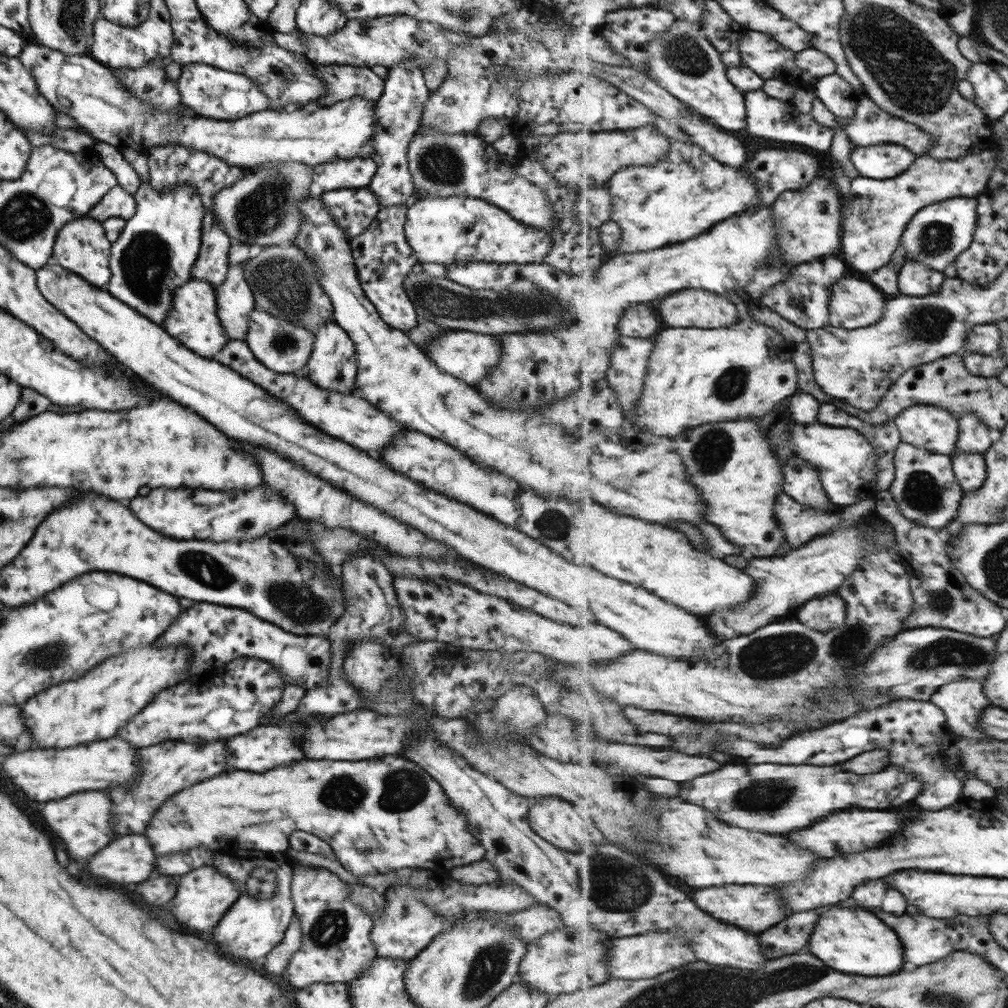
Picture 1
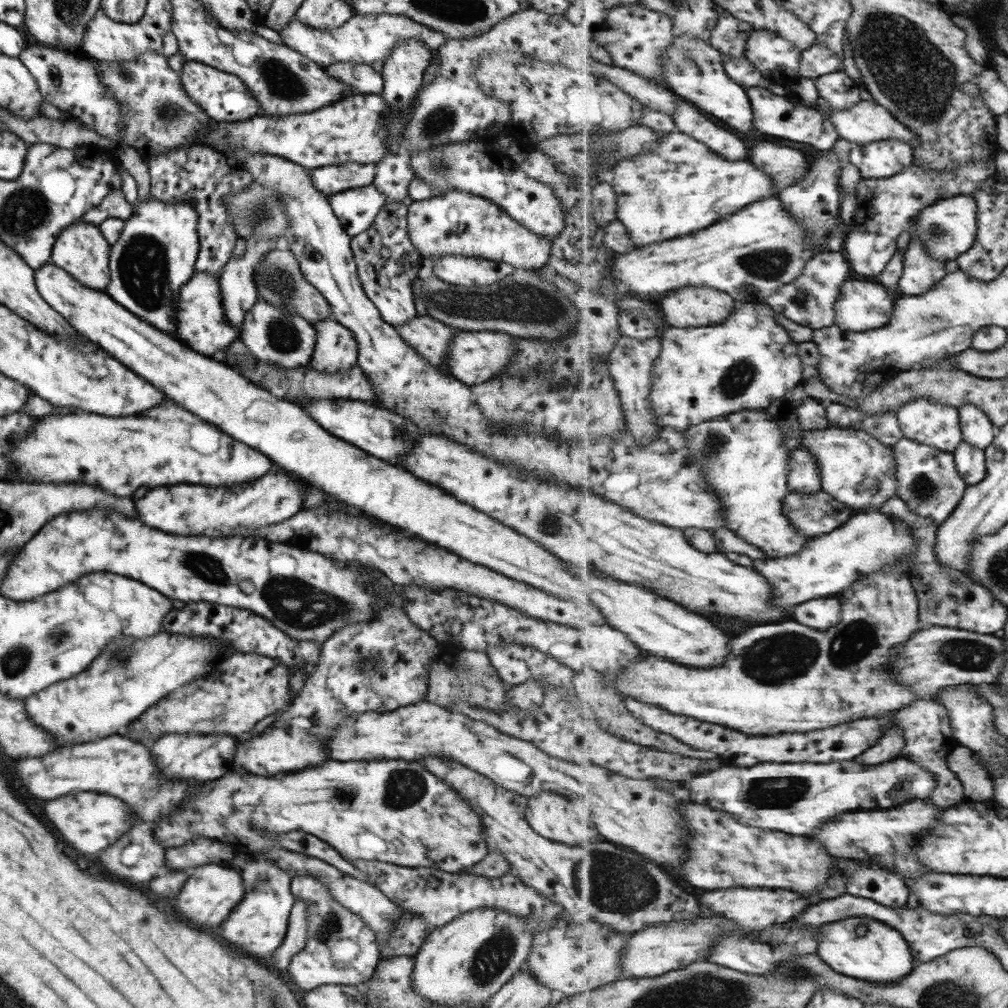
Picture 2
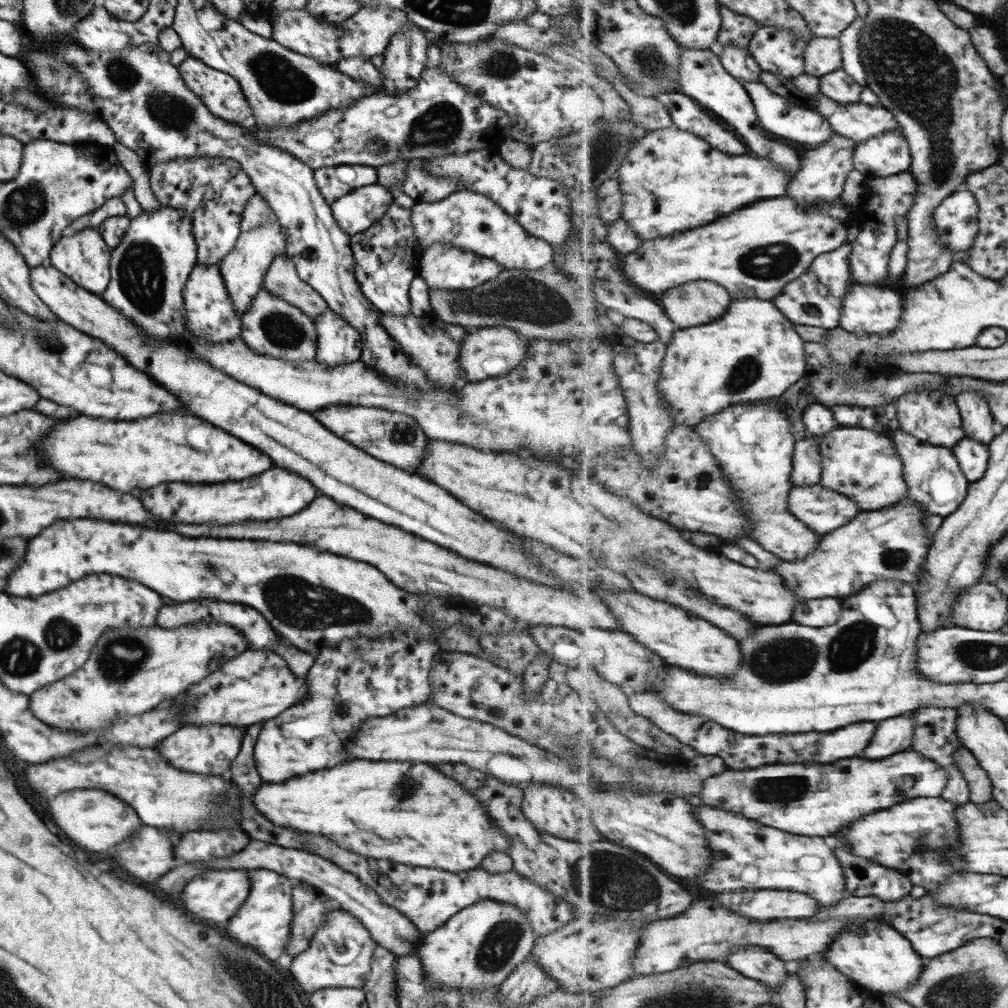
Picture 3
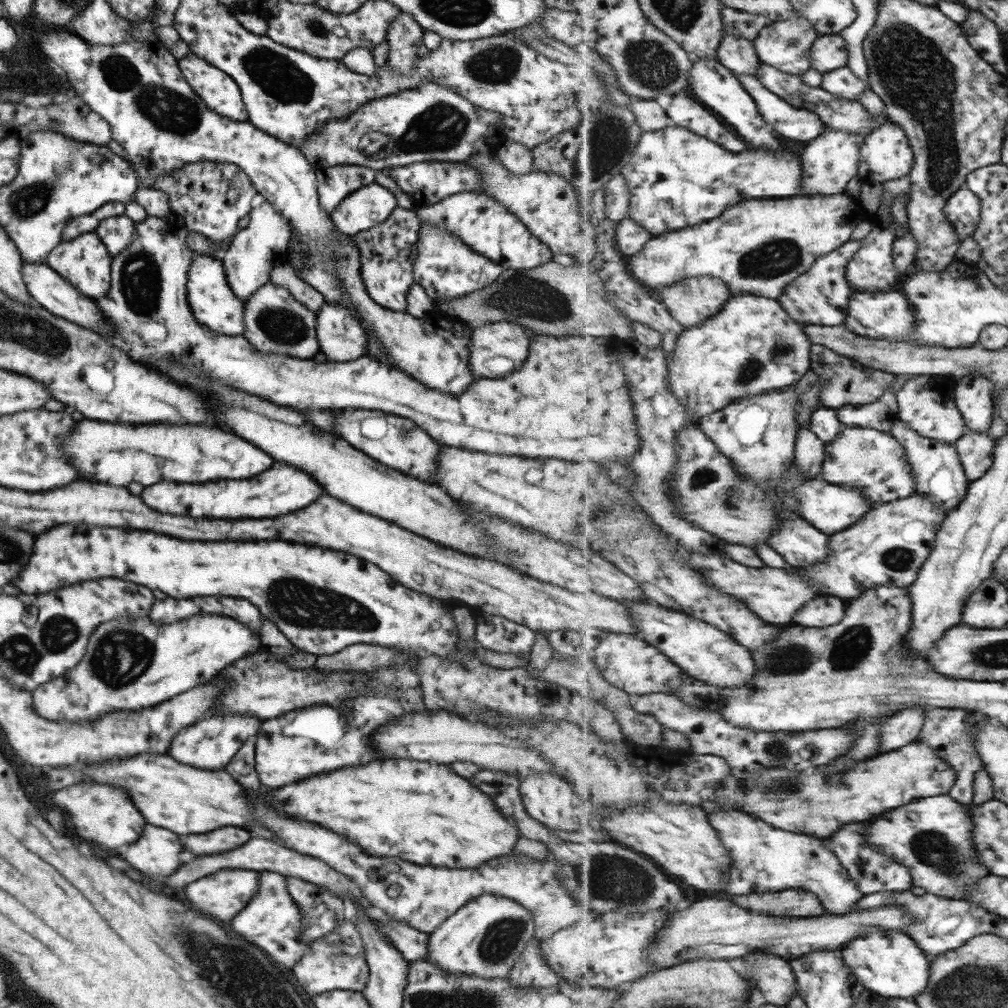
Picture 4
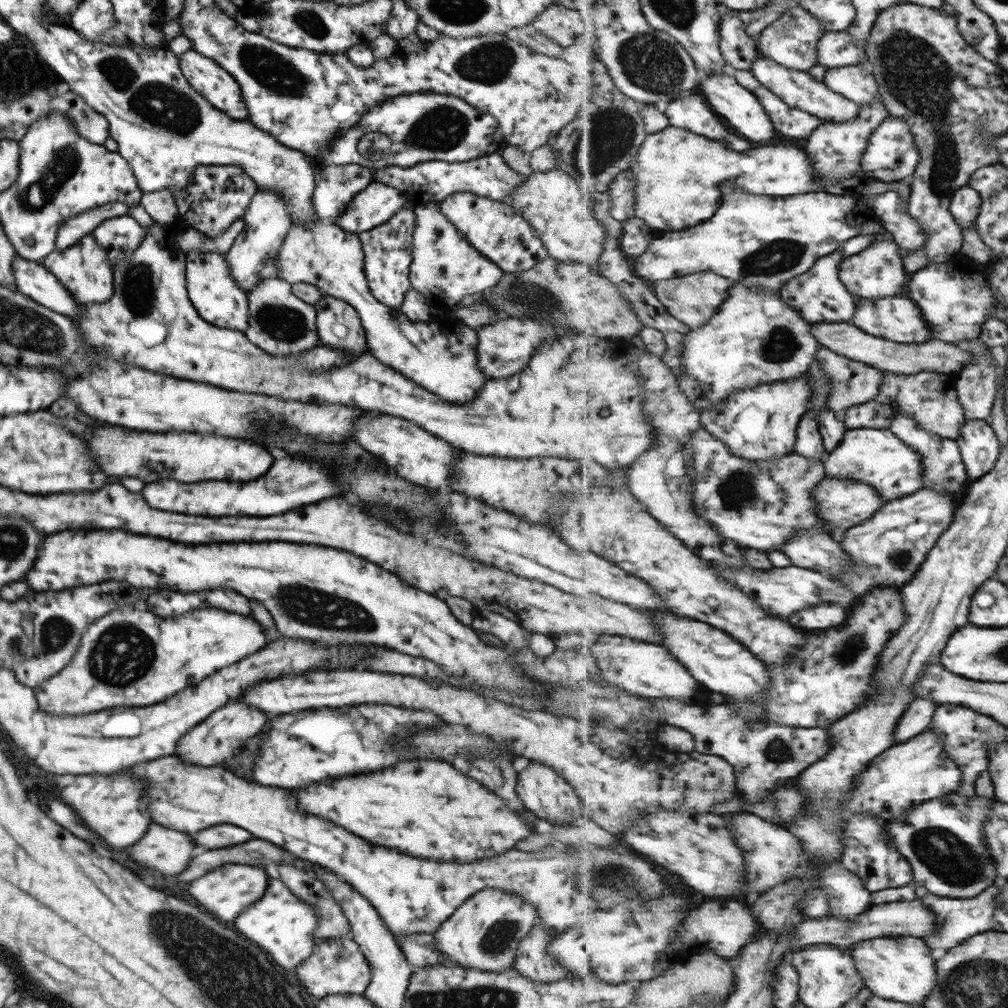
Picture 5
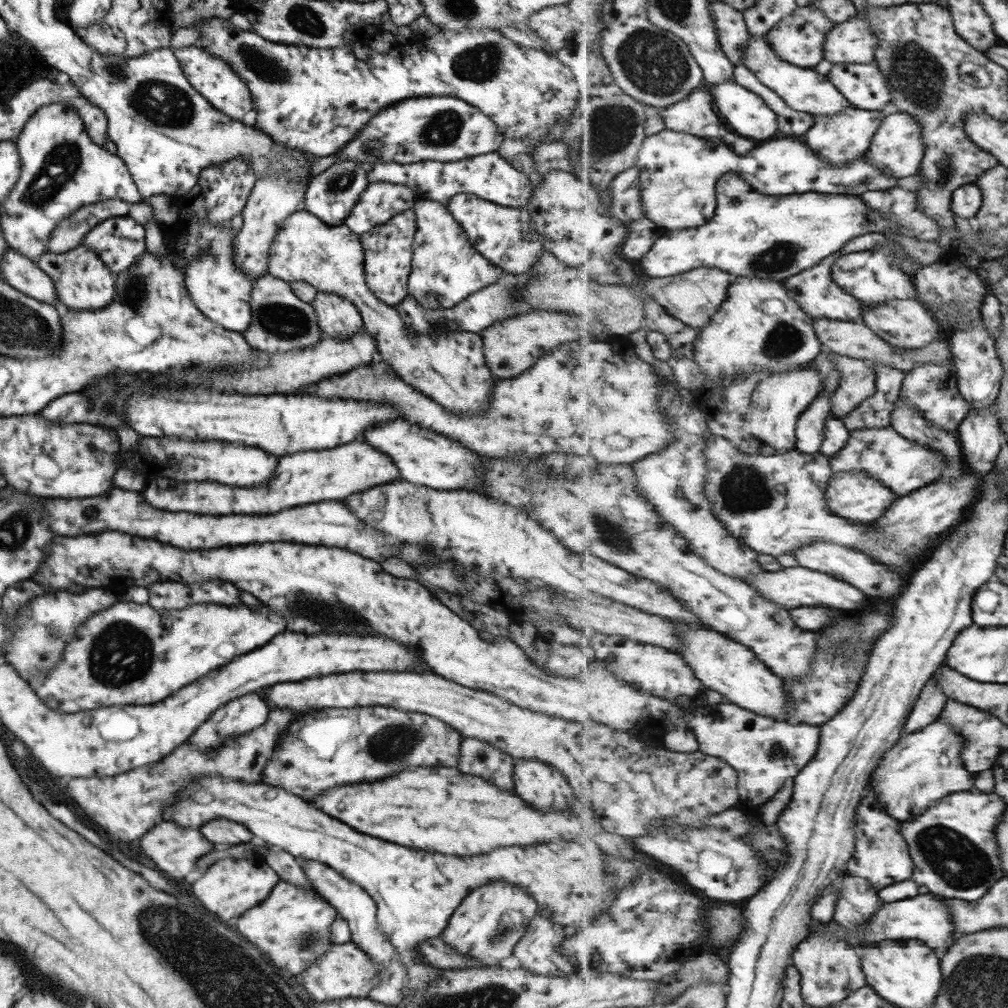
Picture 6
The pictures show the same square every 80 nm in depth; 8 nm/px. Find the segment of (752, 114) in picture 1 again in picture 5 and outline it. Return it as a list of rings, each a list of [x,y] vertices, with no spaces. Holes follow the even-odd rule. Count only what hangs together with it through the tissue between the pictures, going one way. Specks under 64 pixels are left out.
[[[734,70],[733,73],[747,90],[753,91],[753,94],[761,98],[763,106],[767,108],[767,112],[771,112],[772,121],[777,124],[777,130],[781,134],[809,137],[821,126],[822,119],[797,108],[789,108],[780,96],[761,84],[752,71]]]

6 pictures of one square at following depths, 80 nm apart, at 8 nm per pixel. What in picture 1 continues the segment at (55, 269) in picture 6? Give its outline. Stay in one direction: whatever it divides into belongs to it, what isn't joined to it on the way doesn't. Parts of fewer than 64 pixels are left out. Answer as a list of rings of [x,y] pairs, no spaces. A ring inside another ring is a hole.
[[[83,216],[66,222],[54,236],[51,261],[65,270],[85,279],[91,286],[105,288],[110,277],[108,260],[110,242],[105,238],[102,224],[91,217]]]

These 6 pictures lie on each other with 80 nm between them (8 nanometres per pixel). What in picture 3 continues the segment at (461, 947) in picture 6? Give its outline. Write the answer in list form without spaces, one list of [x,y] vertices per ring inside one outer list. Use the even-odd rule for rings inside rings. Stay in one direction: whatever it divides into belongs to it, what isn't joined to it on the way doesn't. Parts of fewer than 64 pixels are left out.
[[[489,899],[458,910],[436,930],[425,933],[423,936],[414,955],[422,966],[422,977],[432,988],[454,988],[455,990],[459,988],[482,990],[492,986],[498,987],[509,973],[513,972],[514,966],[520,964],[530,954],[532,943],[536,938],[533,935],[530,920],[524,913],[515,906]]]

